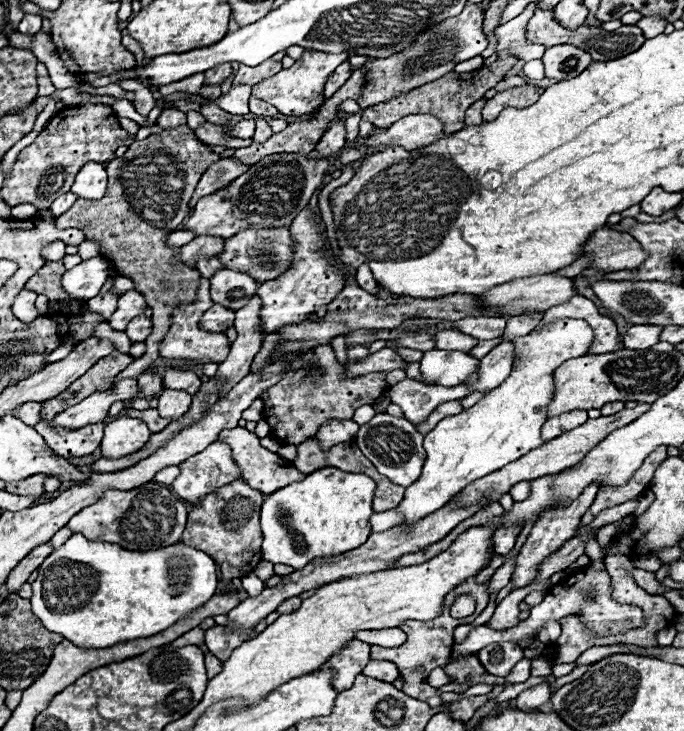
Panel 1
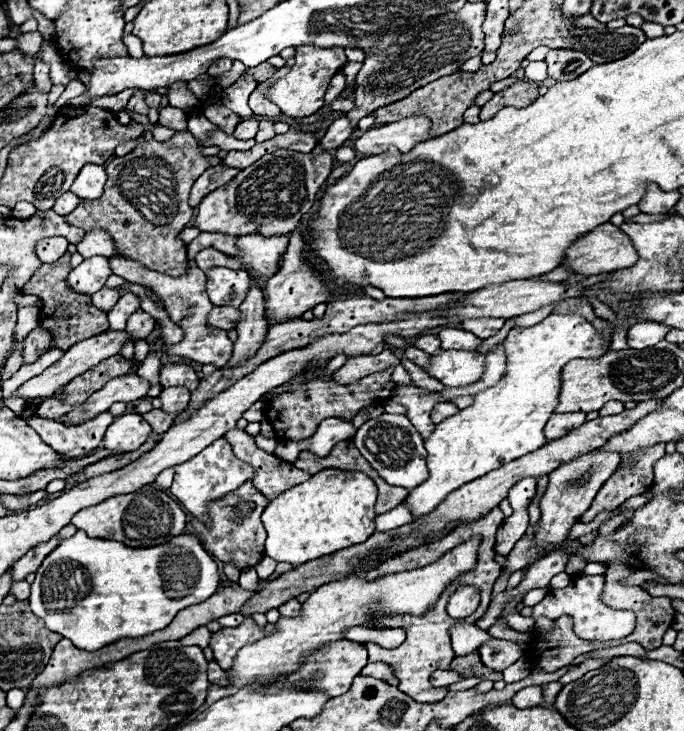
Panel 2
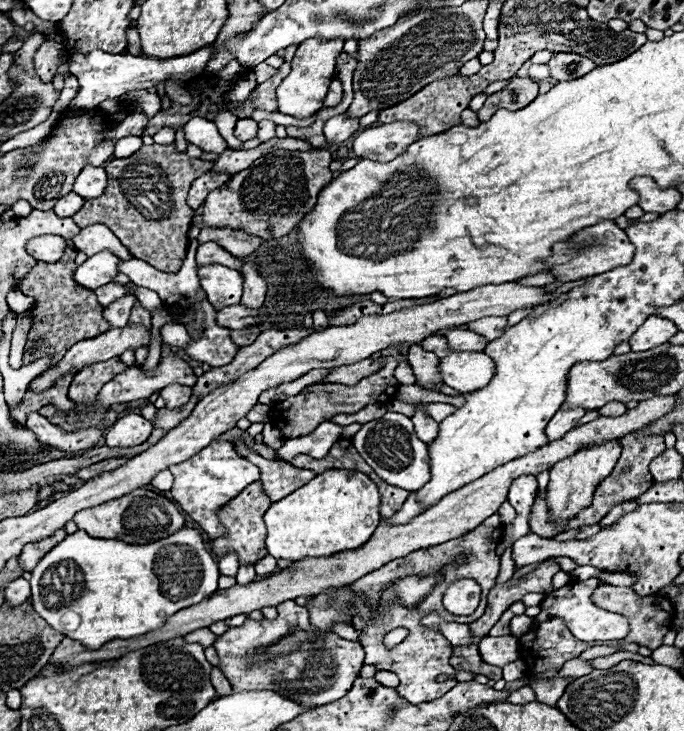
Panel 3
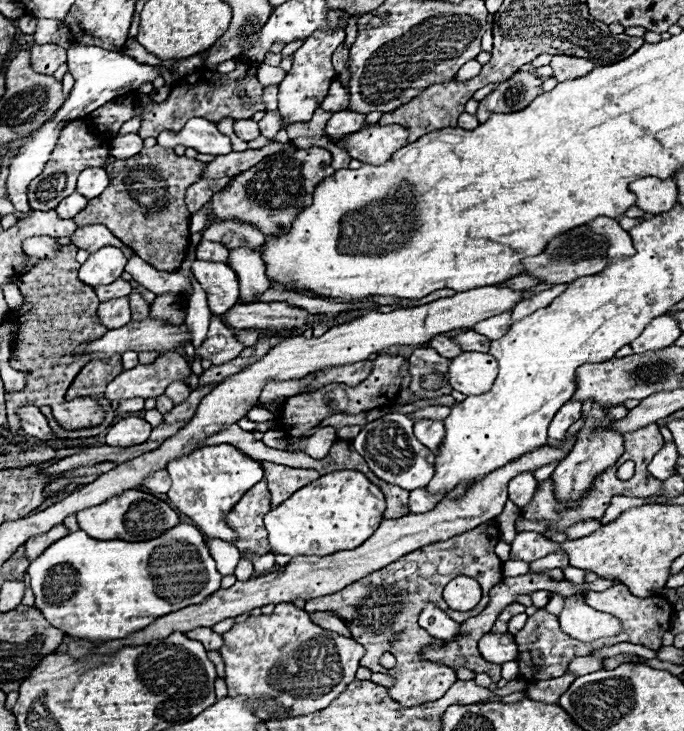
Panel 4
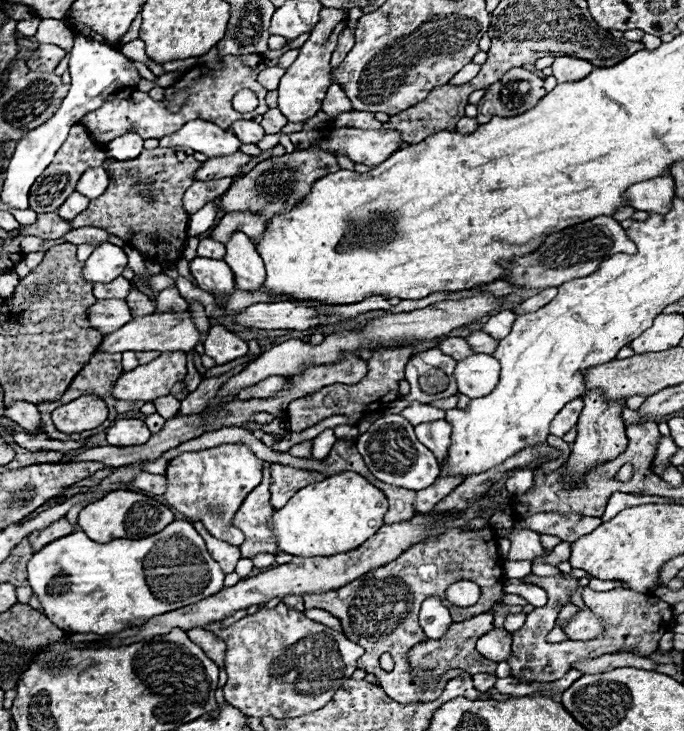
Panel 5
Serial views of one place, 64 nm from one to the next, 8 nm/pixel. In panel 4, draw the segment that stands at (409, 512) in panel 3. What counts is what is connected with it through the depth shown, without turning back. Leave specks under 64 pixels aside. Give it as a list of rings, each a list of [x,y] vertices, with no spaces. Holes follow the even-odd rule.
[[[424,488],[422,490],[418,490],[418,492],[410,492],[410,502],[408,502],[408,506],[410,506],[410,514],[419,514],[432,510],[436,506],[436,502],[440,502],[444,496],[432,496],[430,492],[424,492]]]

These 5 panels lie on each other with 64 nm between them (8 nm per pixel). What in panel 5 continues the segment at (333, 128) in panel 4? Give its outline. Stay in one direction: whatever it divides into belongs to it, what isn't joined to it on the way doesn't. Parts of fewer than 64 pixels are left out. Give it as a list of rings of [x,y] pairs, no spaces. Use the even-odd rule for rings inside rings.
[[[344,112],[334,118],[336,126],[350,126],[350,128],[382,128],[382,122],[374,118],[372,112]]]

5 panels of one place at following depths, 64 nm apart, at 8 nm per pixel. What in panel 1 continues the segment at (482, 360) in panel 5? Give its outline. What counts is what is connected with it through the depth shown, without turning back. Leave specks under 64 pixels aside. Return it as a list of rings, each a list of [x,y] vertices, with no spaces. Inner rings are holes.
[[[430,350],[424,352],[420,370],[424,380],[438,386],[458,386],[478,370],[480,360],[468,352],[454,350]]]

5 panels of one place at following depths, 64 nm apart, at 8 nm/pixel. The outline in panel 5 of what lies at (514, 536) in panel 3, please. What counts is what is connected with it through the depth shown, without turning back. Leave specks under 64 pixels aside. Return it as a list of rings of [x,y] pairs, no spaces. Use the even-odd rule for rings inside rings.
[[[516,470],[506,480],[506,490],[512,498],[522,496],[530,486],[532,486],[532,470]]]

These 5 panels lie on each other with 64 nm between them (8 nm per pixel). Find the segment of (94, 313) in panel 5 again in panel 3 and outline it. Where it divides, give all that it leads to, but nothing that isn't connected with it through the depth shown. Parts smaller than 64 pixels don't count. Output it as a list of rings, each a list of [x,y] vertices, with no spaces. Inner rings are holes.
[[[132,294],[122,296],[120,300],[112,302],[108,308],[104,308],[102,314],[104,314],[104,318],[108,320],[108,324],[110,324],[112,328],[124,328],[124,326],[128,324],[130,310],[132,310],[134,302],[136,302],[136,298],[134,298]]]

